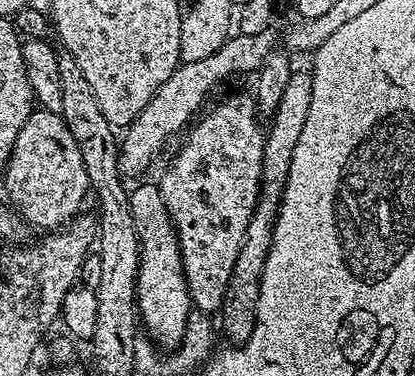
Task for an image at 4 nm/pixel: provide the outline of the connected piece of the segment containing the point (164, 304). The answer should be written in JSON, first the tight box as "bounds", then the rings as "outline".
{"bounds":[130,185,191,348],"outline":[[[158,185],[139,186],[130,191],[131,210],[135,214],[135,223],[139,233],[139,275],[135,284],[135,301],[139,308],[141,326],[153,339],[156,347],[170,346],[175,348],[182,340],[185,333],[185,322],[191,310],[191,293],[187,287],[187,277],[183,275],[183,257],[179,251],[179,240],[173,233],[171,213],[165,208],[163,197]]]}

